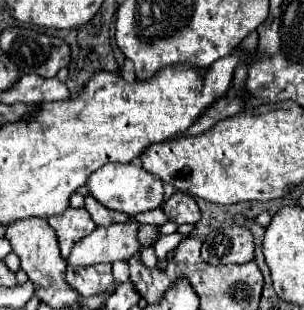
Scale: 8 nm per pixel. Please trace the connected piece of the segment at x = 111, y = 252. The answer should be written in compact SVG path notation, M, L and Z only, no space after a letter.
M131 217L127 223L113 223L97 227L87 239L79 241L69 257L71 265L97 265L113 263L119 259L131 259L141 251L137 237L139 223Z

